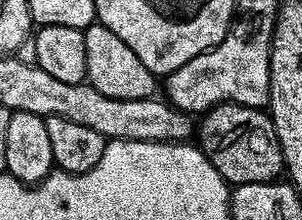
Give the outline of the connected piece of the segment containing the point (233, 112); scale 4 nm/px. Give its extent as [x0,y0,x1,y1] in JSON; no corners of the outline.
[198,102,285,187]

